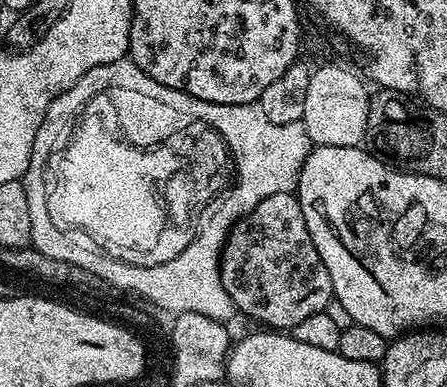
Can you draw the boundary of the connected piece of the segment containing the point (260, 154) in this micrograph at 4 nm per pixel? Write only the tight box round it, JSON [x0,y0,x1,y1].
[47,58,313,321]

